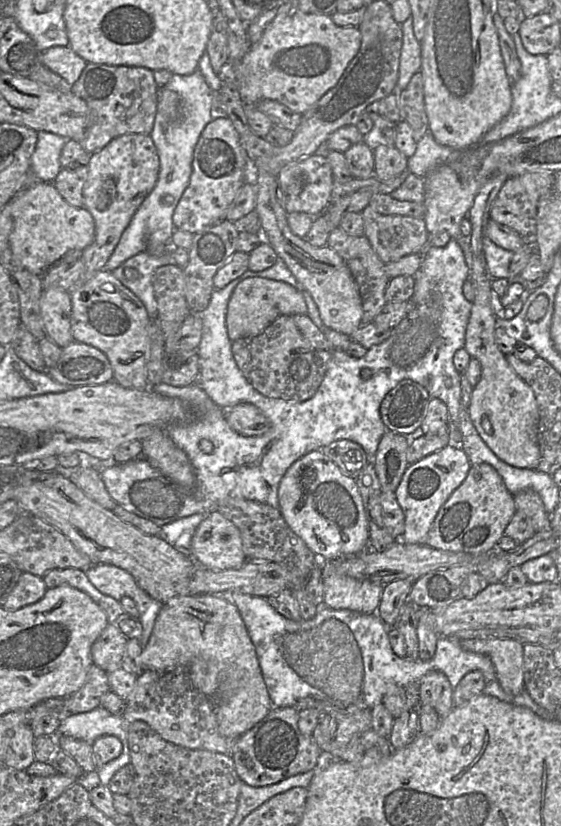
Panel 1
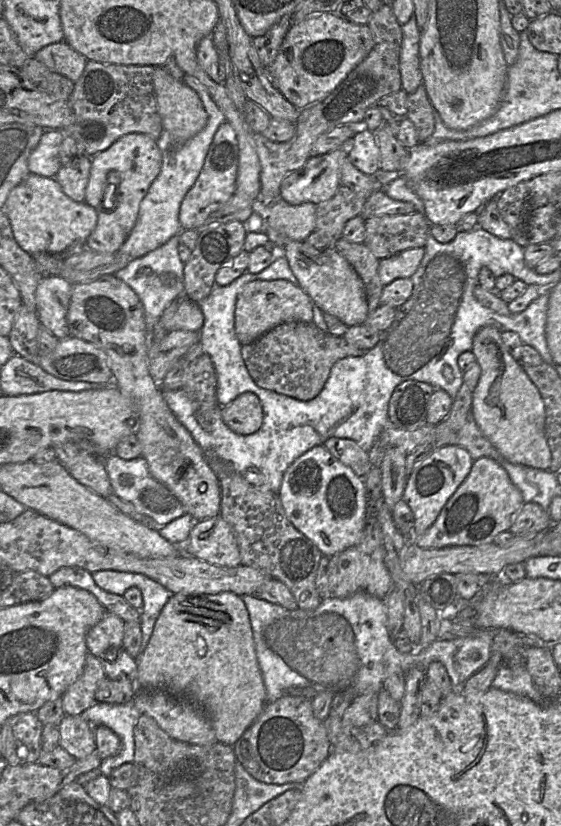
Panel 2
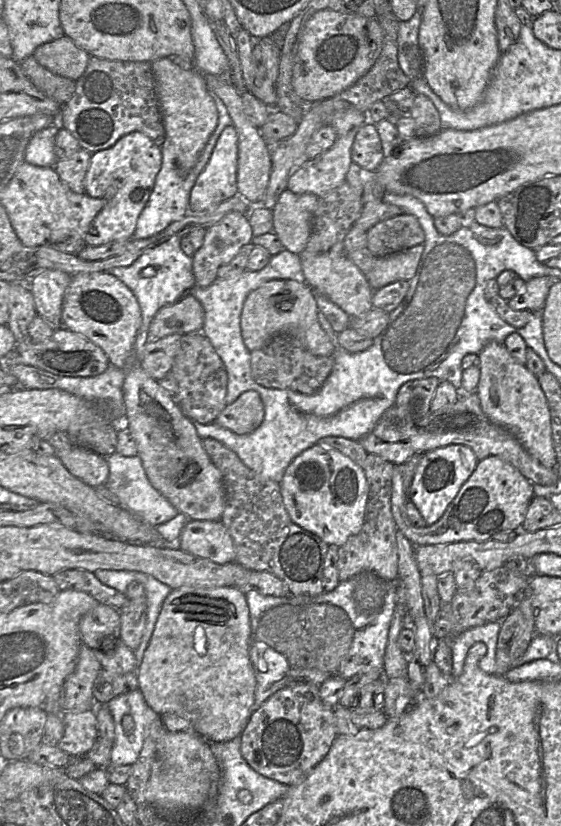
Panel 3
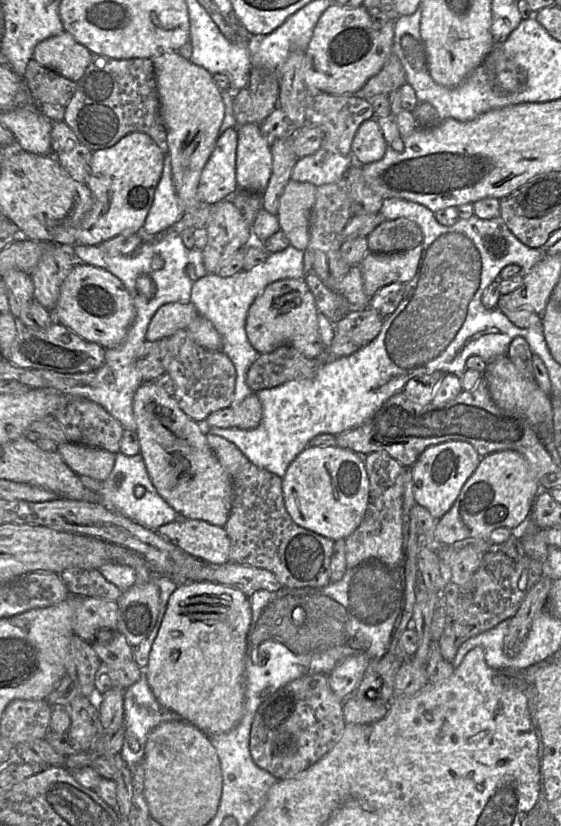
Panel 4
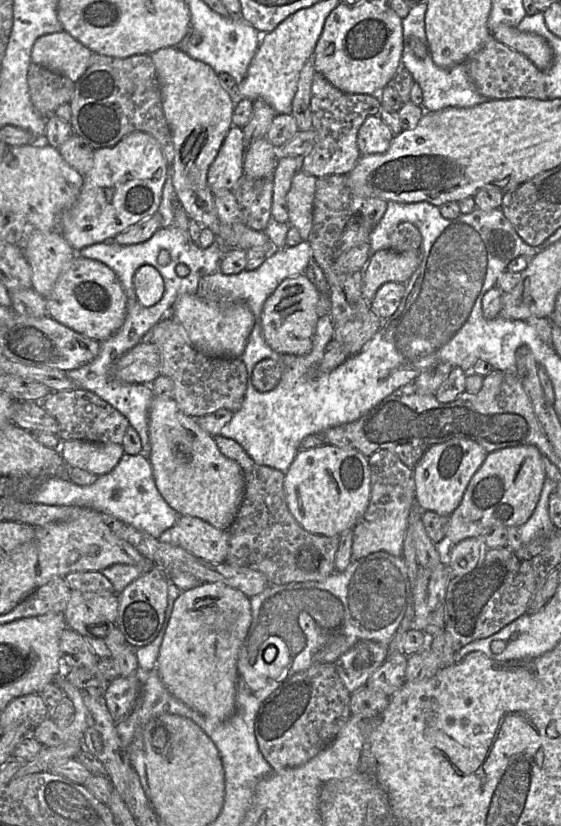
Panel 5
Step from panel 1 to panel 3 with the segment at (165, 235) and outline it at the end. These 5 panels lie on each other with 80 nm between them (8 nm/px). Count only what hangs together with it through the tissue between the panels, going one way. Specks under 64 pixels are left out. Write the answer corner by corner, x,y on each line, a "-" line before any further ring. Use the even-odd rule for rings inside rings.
213,95
213,98
218,111
218,123
215,130
209,137
198,161
189,172
185,174
179,170
172,153
172,145
168,139
165,138
163,144
160,146
162,153
161,169
156,176
149,200
138,217
136,229
133,235
134,239
146,239
160,233
171,223
181,220
189,211
190,191
194,186
197,177
206,166
221,132
225,127
232,125
231,117
229,116
227,108
222,100
216,95

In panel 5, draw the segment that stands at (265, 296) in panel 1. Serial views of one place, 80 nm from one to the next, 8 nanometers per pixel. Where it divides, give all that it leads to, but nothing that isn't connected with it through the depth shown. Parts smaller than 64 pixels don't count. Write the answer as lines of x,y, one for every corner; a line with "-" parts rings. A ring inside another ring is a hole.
305,273
283,280
265,301
261,312
261,327
266,343
277,353
302,356
312,349
319,316
320,293

